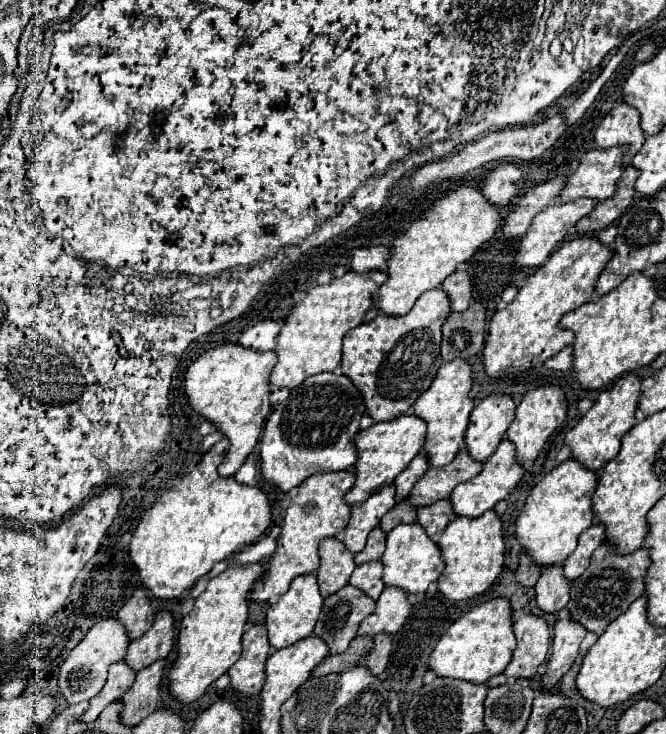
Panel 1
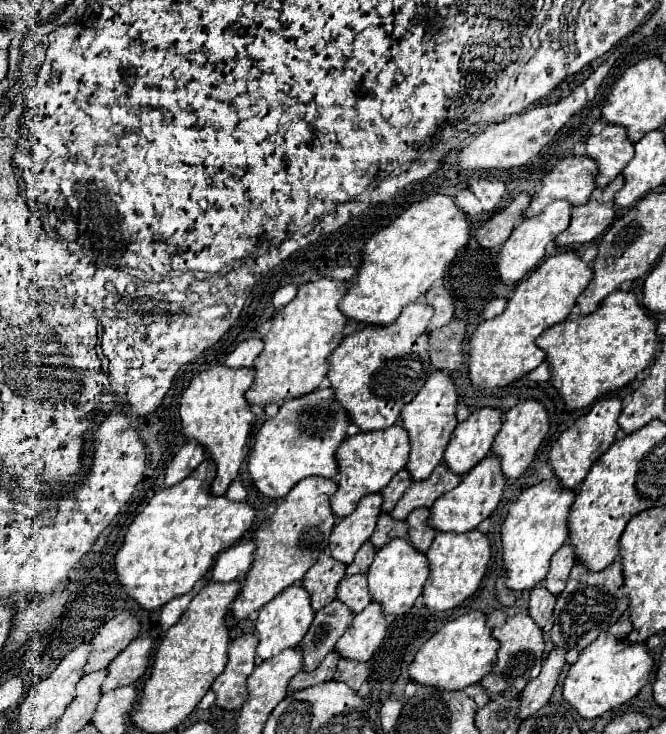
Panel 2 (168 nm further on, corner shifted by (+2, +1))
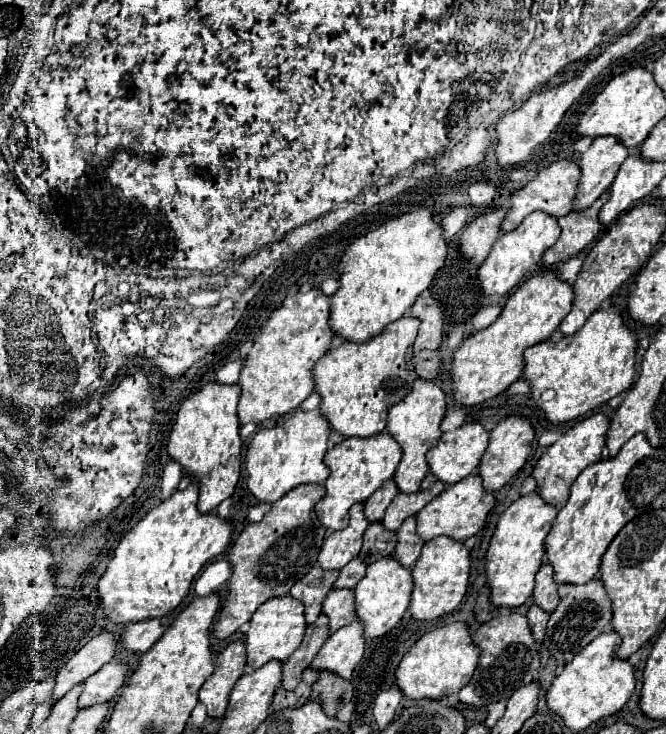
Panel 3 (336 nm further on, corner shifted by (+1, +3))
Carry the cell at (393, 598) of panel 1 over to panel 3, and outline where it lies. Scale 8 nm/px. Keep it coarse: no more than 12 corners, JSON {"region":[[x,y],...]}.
{"region":[[353,621],[325,641],[309,669],[349,679],[365,651]]}

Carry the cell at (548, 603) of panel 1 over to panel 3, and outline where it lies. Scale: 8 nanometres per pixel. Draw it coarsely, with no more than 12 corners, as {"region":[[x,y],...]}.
{"region":[[533,605],[527,613],[533,639],[541,643],[549,613]]}

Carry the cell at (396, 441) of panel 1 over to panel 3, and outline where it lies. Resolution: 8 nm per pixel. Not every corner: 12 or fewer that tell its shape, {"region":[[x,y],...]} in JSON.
{"region":[[387,433],[349,437],[327,451],[325,529],[349,523],[401,461]]}

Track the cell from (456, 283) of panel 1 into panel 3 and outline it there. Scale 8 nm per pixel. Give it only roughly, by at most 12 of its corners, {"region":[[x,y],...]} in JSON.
{"region":[[421,295],[409,313],[421,321],[413,353],[437,349],[443,337],[439,303]]}

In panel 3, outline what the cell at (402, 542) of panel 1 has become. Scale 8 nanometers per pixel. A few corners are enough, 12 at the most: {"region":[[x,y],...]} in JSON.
{"region":[[393,557],[355,585],[365,639],[391,631],[411,601],[413,577]]}

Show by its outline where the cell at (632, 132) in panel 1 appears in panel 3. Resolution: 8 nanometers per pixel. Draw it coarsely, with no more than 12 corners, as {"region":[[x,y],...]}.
{"region":[[615,137],[595,139],[579,161],[571,211],[611,187],[629,149]]}

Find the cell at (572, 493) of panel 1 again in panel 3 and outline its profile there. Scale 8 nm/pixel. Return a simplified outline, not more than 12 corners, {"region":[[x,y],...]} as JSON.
{"region":[[537,493],[499,517],[485,553],[495,607],[523,605],[557,517]]}

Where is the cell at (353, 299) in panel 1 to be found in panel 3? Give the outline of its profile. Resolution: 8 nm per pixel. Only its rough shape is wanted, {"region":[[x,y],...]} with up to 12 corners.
{"region":[[285,297],[245,357],[241,425],[293,413],[327,353],[329,297]]}

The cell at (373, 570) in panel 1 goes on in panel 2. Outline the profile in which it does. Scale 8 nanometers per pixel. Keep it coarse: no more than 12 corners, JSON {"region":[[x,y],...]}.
{"region":[[364,573],[344,577],[336,589],[338,599],[354,613],[370,601]]}

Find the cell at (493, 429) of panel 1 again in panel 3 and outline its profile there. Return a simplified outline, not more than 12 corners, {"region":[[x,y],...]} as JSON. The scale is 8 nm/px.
{"region":[[481,423],[443,433],[429,473],[455,485],[475,473],[489,443]]}

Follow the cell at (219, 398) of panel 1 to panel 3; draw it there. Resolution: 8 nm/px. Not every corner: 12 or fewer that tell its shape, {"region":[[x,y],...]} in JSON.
{"region":[[207,383],[177,411],[167,453],[199,513],[241,471],[237,385]]}

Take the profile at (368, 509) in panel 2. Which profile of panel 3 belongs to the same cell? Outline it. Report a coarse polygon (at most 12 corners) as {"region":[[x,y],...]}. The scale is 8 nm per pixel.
{"region":[[363,505],[333,531],[317,557],[321,569],[343,569],[361,551]]}

